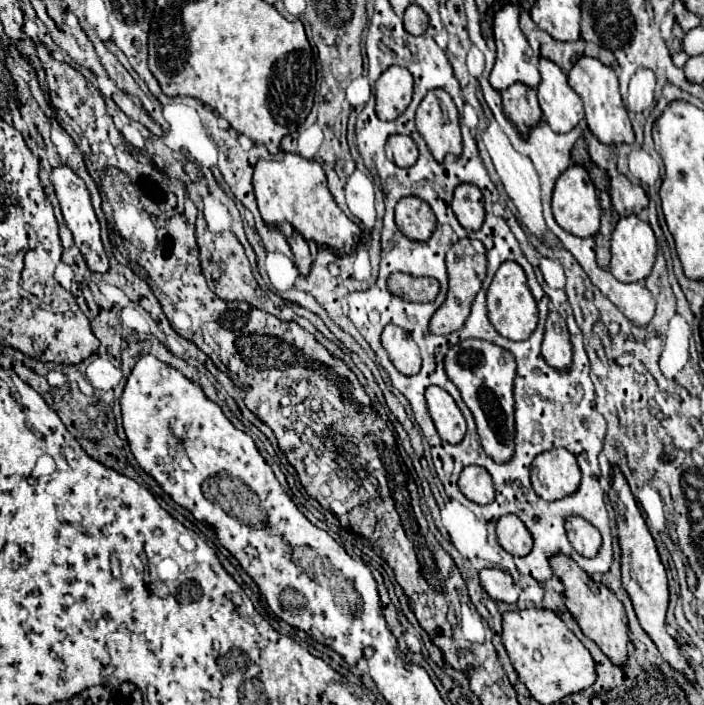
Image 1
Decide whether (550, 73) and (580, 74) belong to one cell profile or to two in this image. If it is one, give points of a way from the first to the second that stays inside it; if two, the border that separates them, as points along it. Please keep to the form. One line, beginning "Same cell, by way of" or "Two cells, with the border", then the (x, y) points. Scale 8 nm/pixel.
Two cells, with the border (567, 74), (569, 85), (575, 90), (575, 93), (579, 95), (581, 101), (583, 102), (584, 118)

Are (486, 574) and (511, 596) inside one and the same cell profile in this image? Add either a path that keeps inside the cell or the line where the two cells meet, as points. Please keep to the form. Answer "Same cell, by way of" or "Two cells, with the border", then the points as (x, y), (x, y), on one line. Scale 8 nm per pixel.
Same cell, by way of (497, 588)

